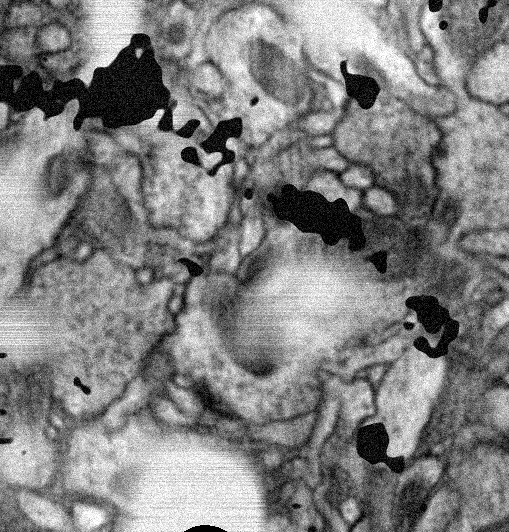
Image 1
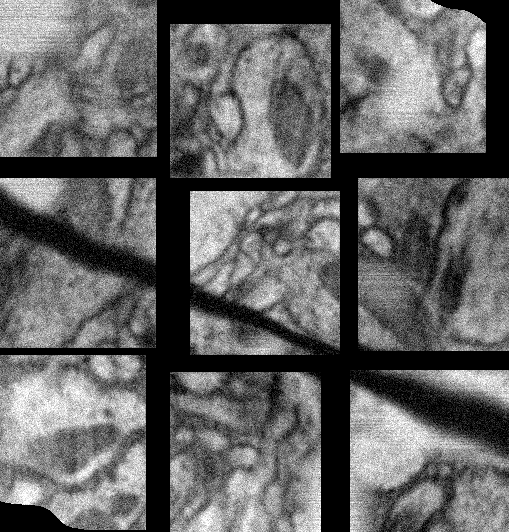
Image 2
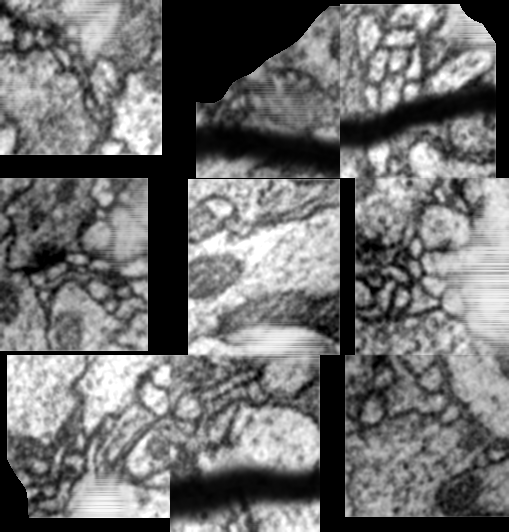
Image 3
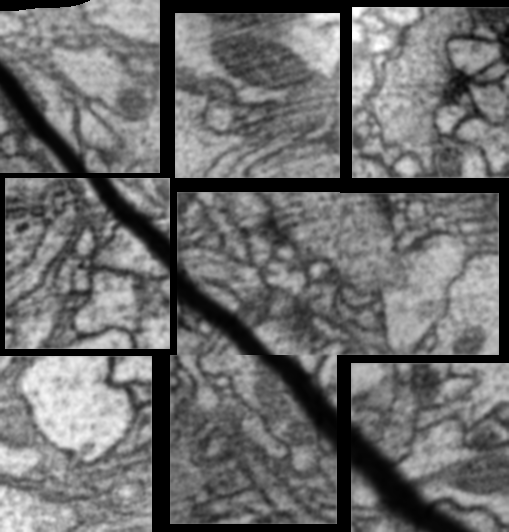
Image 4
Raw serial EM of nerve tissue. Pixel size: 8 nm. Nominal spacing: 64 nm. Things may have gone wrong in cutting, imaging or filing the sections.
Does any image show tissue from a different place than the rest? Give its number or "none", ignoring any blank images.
none

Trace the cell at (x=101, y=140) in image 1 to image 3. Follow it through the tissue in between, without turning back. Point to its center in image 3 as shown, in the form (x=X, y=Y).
(x=104, y=82)

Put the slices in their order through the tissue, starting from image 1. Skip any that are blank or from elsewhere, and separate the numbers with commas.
1, 2, 3, 4

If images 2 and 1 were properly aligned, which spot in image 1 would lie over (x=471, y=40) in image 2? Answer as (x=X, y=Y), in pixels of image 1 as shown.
(x=422, y=16)

